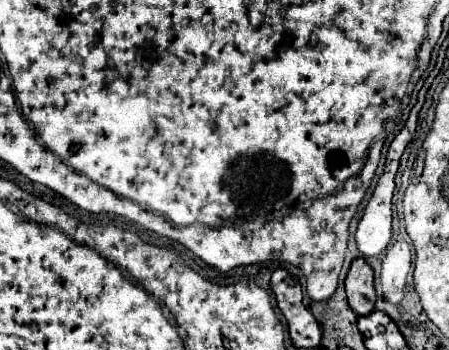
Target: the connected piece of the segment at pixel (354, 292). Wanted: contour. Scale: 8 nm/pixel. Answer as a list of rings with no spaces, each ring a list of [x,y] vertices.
[[[357,258],[351,264],[351,270],[345,278],[345,292],[349,306],[357,316],[367,316],[375,308],[375,286],[373,286],[373,270],[363,260]]]

